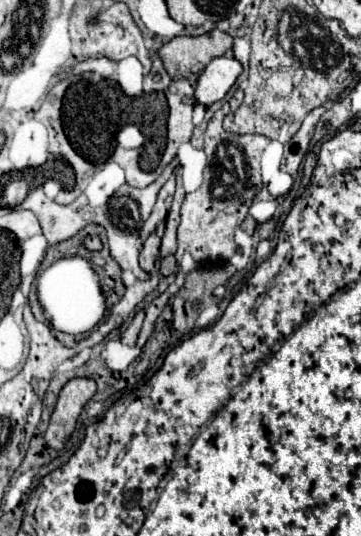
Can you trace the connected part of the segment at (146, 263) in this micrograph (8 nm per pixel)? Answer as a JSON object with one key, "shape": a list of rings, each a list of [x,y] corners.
{"shape":[[[151,233],[147,237],[147,241],[143,243],[143,249],[141,249],[141,257],[139,257],[139,263],[145,271],[153,271],[155,267],[155,259],[159,255],[159,245],[161,245],[161,237],[157,233]]]}

